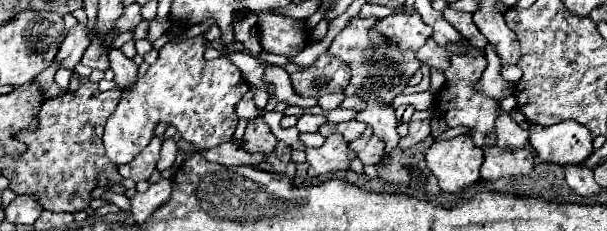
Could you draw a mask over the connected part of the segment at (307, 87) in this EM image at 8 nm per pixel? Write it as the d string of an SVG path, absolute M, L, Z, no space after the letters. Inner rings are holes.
M328 53L320 55L318 61L304 71L292 73L292 87L300 97L316 97L320 99L326 93L344 93L350 83L348 67L344 61L330 57Z

